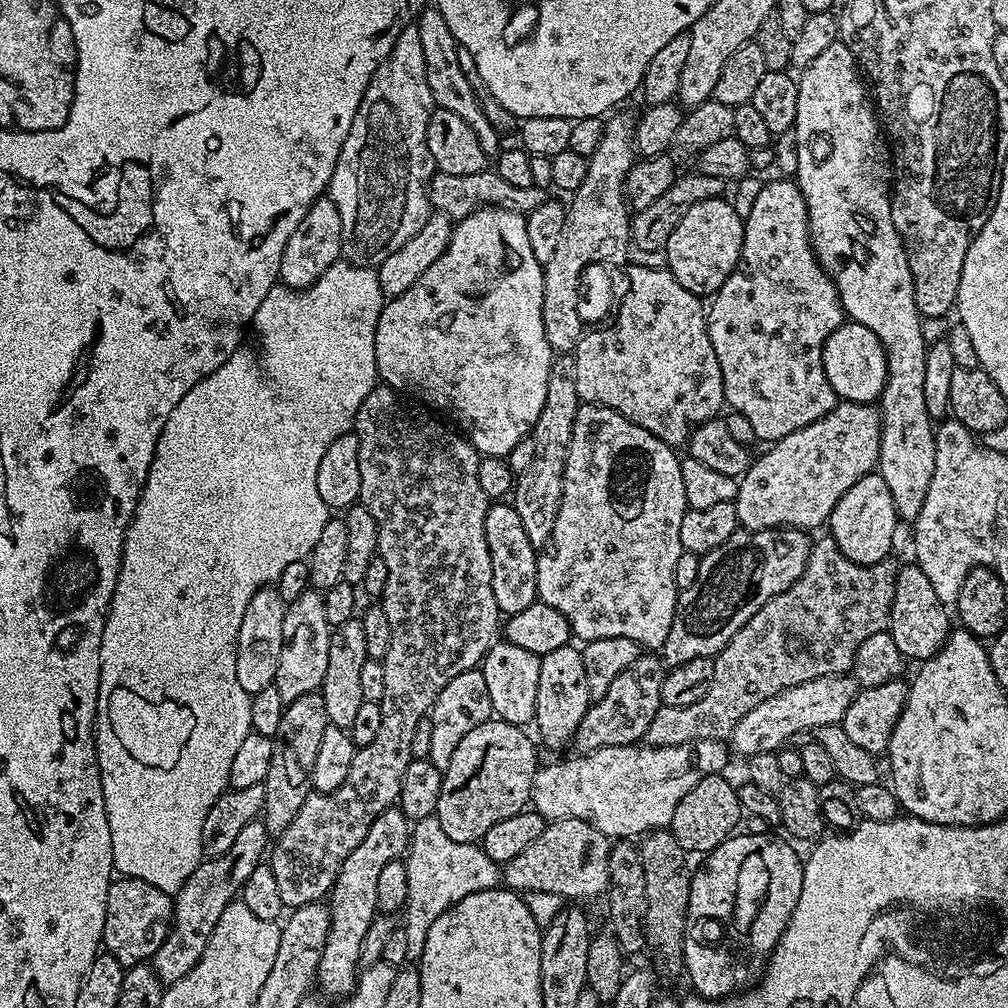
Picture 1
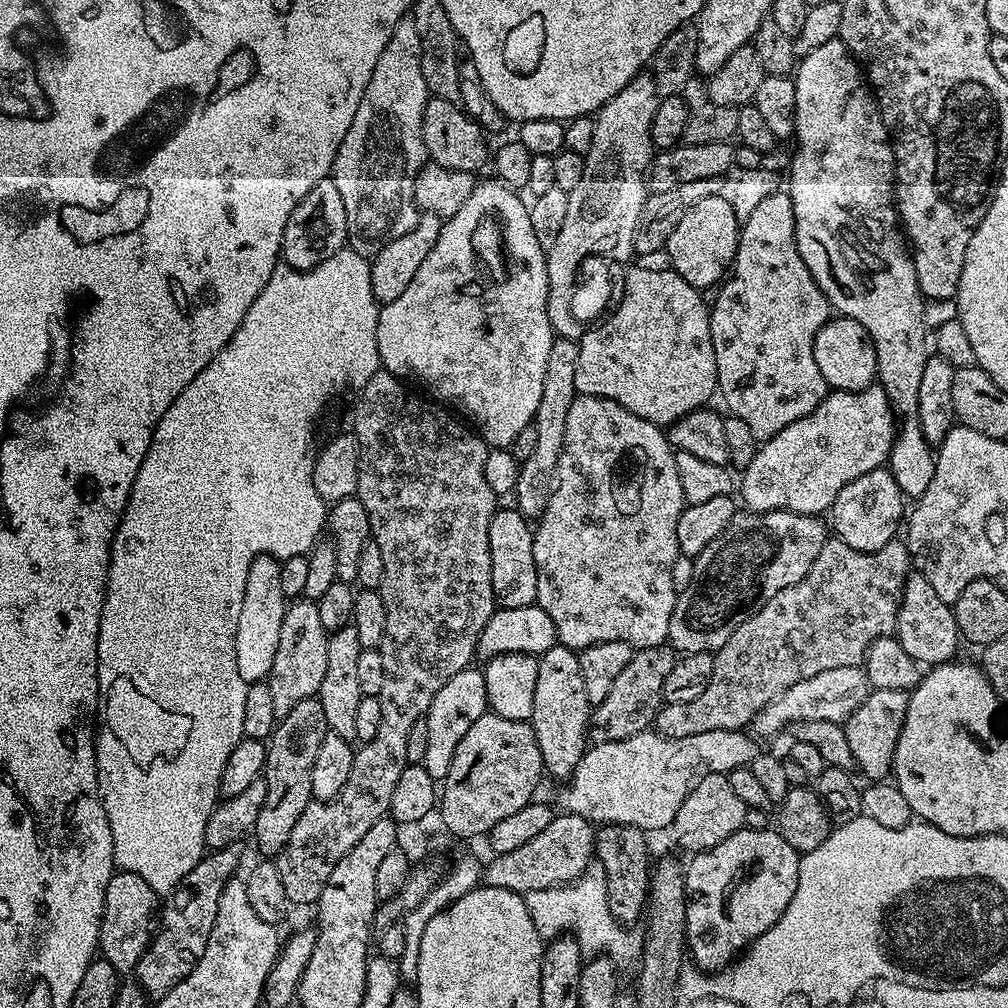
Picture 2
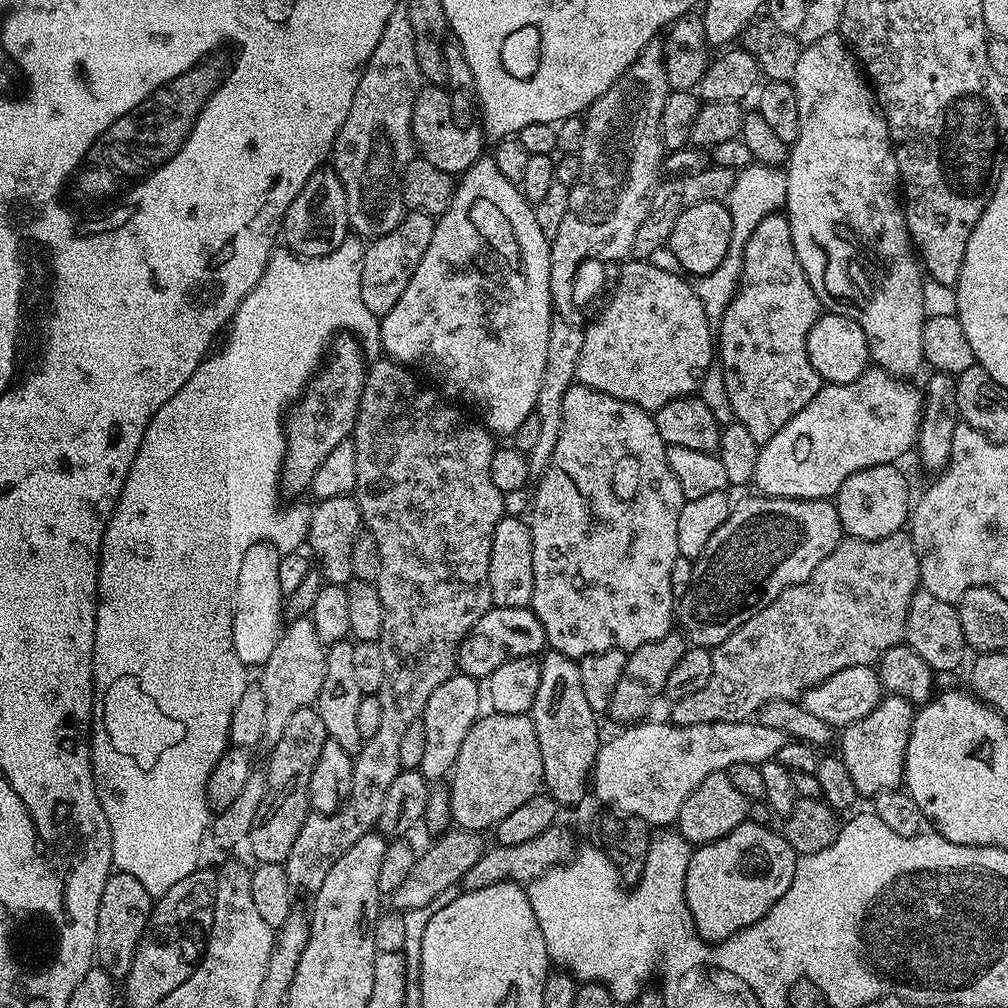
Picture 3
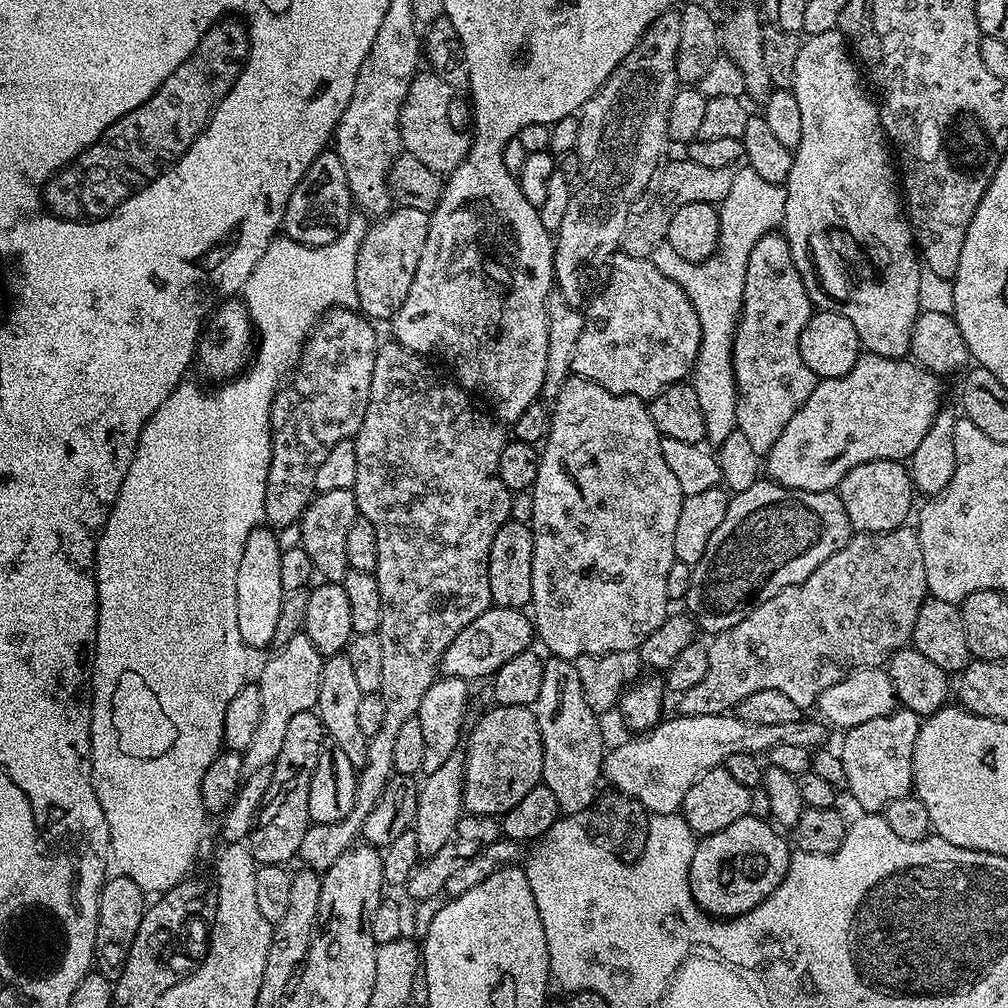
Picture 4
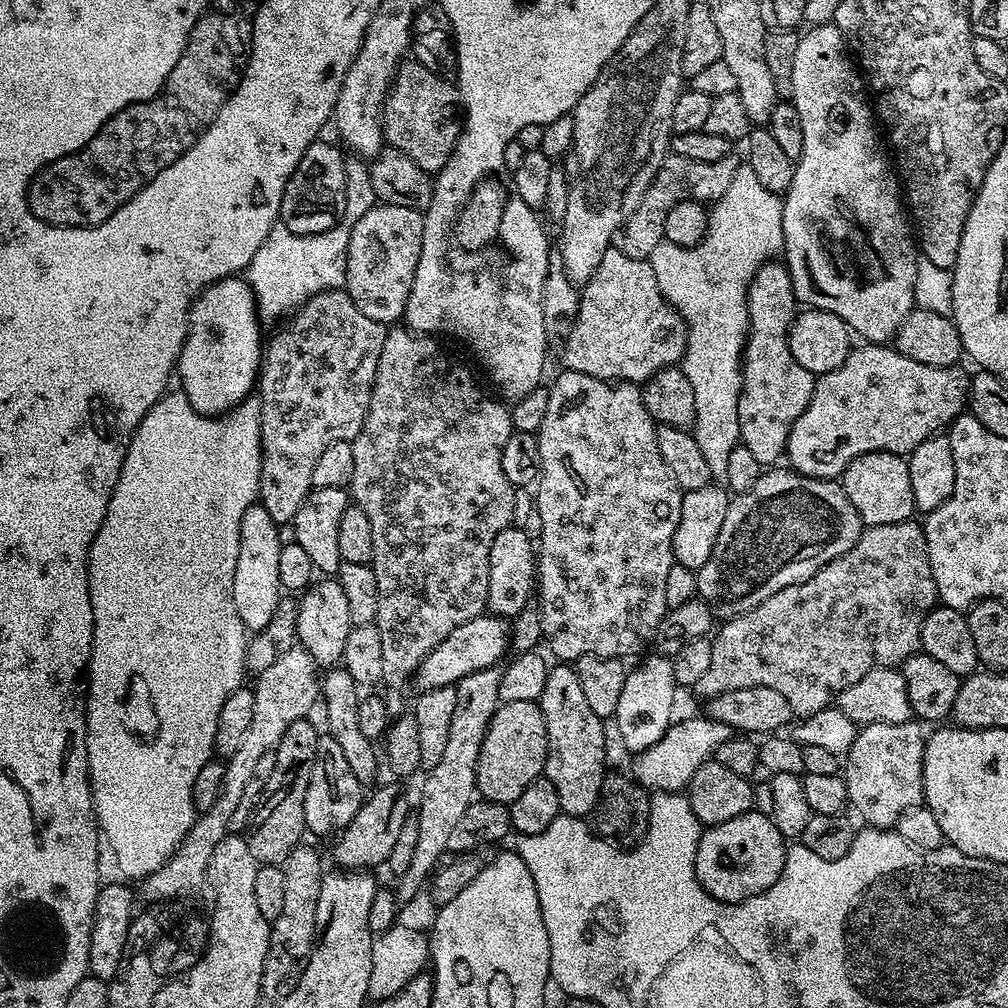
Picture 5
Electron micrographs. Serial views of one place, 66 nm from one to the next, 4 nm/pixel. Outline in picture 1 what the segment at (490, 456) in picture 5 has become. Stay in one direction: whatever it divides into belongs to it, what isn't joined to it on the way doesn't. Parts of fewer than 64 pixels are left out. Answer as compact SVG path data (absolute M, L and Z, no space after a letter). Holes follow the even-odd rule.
M377 386L366 394L366 402L356 415L354 431L358 438L358 471L362 473L362 490L360 491L359 503L364 505L366 510L374 517L374 522L378 522L378 555L382 562L386 562L386 586L382 597L382 607L386 614L386 619L390 621L390 650L386 650L382 661L385 669L384 692L380 699L379 706L382 710L382 727L378 730L378 735L370 746L362 746L356 749L354 762L350 762L350 770L346 778L342 781L342 786L334 790L331 794L326 792L311 791L308 793L306 802L302 802L302 810L298 810L298 815L290 826L286 826L284 832L275 837L274 843L270 848L270 867L274 870L274 879L278 882L278 890L282 893L282 902L285 909L301 908L307 904L315 904L323 901L331 892L334 882L338 878L338 869L346 858L350 858L351 852L366 838L370 826L374 826L374 818L382 814L382 810L393 807L399 801L400 791L402 790L402 778L406 778L406 766L410 766L412 761L412 747L414 746L414 730L418 727L418 722L429 715L438 698L442 694L442 689L453 680L458 678L466 670L477 667L483 661L485 654L492 647L497 639L498 633L502 628L502 614L498 610L498 602L494 602L494 590L490 586L490 550L486 546L486 514L490 503L488 496L482 494L482 485L478 483L478 462L481 455L477 452L475 446L469 441L468 437L459 431L451 432L443 419L435 415L427 416L424 412L419 412L416 408L411 408L407 404L405 397L397 392L395 388L387 386Z

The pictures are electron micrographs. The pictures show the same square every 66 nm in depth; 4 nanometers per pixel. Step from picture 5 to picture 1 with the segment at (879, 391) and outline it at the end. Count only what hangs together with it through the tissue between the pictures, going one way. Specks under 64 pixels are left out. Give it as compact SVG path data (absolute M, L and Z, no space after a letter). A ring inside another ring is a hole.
M840 400L822 418L786 434L786 438L775 441L769 452L757 455L747 472L739 477L740 489L734 501L740 519L739 527L749 532L761 532L767 528L798 528L813 530L827 525L828 515L834 510L838 498L858 482L866 473L880 463L880 413L871 404L859 404Z

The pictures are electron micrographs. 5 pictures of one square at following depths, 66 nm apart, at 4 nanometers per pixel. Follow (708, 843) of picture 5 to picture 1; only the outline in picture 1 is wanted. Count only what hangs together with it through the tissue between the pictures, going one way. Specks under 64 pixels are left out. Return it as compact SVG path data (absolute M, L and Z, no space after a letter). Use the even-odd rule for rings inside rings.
M733 834L726 842L722 842L714 851L703 857L704 865L691 873L692 885L690 886L690 898L688 899L688 917L684 923L684 972L692 983L691 991L697 996L703 996L705 1000L723 1000L731 998L745 990L751 989L764 975L764 970L780 936L786 930L790 918L794 914L794 906L798 906L798 894L802 894L802 878L804 877L804 865L802 856L799 856L793 845L787 839L775 840L775 835L750 836L747 834Z

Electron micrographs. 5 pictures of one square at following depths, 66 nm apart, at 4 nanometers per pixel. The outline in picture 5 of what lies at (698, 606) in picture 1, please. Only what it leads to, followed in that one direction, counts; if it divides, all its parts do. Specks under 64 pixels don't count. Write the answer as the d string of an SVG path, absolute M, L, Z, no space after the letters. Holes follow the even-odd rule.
M772 466L767 470L761 471L760 477L754 482L754 486L748 492L737 495L729 503L728 509L726 510L726 522L722 522L722 530L718 533L718 542L714 542L714 550L710 554L706 566L702 566L696 572L696 591L699 599L703 600L717 617L731 618L754 610L754 606L766 602L766 598L770 598L770 594L778 594L778 590L782 590L791 584L806 582L818 569L826 566L826 562L830 562L834 558L846 554L846 550L850 550L850 546L854 546L854 542L858 542L862 531L860 515L858 514L858 510L854 510L854 506L850 503L850 498L846 498L844 487L839 482L835 479L823 480L822 478L810 478L809 476L804 476L801 472L792 471L791 467L780 467Z

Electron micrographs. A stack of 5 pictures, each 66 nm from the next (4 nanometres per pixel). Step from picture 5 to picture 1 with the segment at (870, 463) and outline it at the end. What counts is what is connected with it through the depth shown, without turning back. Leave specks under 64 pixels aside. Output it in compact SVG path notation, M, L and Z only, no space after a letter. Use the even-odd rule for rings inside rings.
M873 470L866 473L834 506L834 510L828 515L826 525L832 541L842 550L850 562L859 564L877 564L879 560L889 559L892 548L892 539L896 536L896 524L898 517L894 510L894 498L890 498L890 489L880 477L879 471Z

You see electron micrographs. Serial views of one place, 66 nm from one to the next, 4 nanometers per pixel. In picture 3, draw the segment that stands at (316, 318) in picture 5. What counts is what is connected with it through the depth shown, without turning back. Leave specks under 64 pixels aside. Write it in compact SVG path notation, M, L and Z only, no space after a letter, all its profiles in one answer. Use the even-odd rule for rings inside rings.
M352 334L337 336L330 345L322 367L286 413L284 435L288 437L288 445L280 471L280 492L283 495L296 498L299 492L307 493L312 486L314 470L322 466L322 461L330 455L334 446L338 446L338 442L351 437L358 418L365 375L366 353L360 341Z

